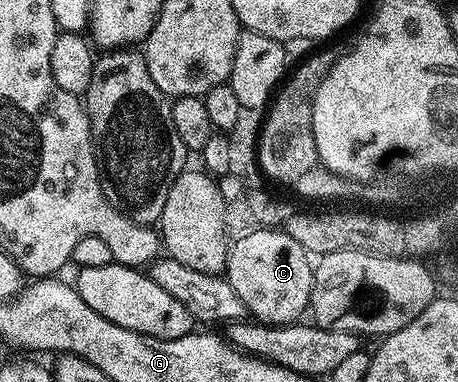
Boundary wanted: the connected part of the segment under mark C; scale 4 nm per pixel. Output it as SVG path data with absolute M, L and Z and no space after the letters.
M253 229L250 235L232 240L223 275L256 322L288 325L306 314L313 288L313 268L309 252L284 229Z

